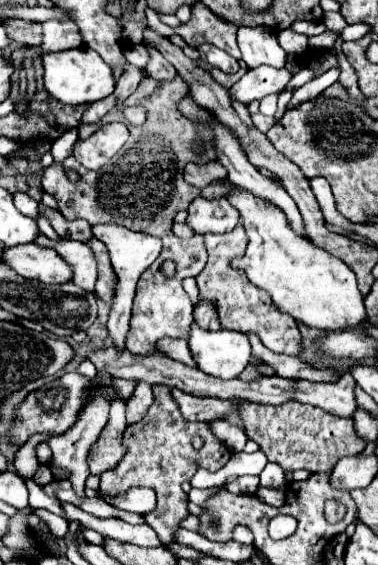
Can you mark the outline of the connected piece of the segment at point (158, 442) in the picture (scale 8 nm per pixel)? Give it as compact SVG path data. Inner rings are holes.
M152 386L154 388L154 404L150 406L148 414L142 422L136 422L132 426L126 426L124 430L124 446L126 456L124 460L110 472L104 472L100 476L100 490L110 494L120 494L132 486L146 486L156 490L158 504L156 508L146 514L148 524L156 530L160 542L164 546L172 544L172 534L178 528L180 520L188 516L188 498L182 490L182 482L190 480L198 468L206 468L210 472L220 470L232 452L226 448L224 442L220 442L208 428L206 422L188 422L182 418L176 402L170 396L168 386ZM198 434L204 438L204 448L194 450L192 436Z

